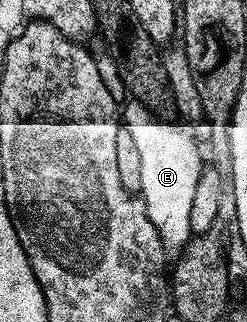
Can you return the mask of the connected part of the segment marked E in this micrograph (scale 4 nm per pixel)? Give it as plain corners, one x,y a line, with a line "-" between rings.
128,102
122,108
122,126
130,130
130,138
142,157
142,186
139,195
144,202
144,209
154,222
162,238
165,249
183,249
193,235
190,230
190,205
194,198
194,186
202,171
202,157
197,148
197,141
184,128
176,124
167,124
149,112
139,102

